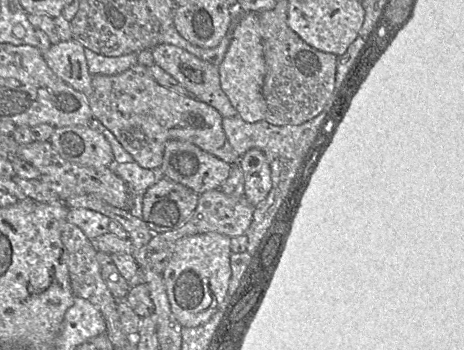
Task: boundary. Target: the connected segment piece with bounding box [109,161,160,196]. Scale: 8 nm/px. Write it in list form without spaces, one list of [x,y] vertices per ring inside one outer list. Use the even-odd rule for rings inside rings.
[[[113,161],[109,167],[125,182],[129,193],[134,196],[142,196],[160,177],[158,169],[143,168],[134,161],[130,163]]]

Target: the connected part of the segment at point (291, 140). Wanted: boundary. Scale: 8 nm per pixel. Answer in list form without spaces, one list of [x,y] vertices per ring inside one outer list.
[[[358,35],[345,53],[337,55],[334,90],[328,98],[323,110],[311,120],[300,125],[278,126],[270,124],[265,119],[249,123],[244,121],[238,114],[236,116],[222,118],[223,130],[236,154],[242,157],[242,155],[252,148],[260,149],[264,153],[271,169],[271,189],[264,200],[255,207],[252,222],[244,233],[248,239],[245,250],[246,252],[250,254],[254,252],[267,227],[269,226],[272,217],[286,194],[288,186],[295,175],[300,162],[314,140],[320,123],[334,103],[346,73],[356,58],[363,43],[364,38]]]

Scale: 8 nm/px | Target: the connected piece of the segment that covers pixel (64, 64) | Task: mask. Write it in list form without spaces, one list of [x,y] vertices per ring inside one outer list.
[[[76,40],[59,42],[42,52],[51,70],[77,91],[89,93],[93,76],[89,72],[85,47]]]

